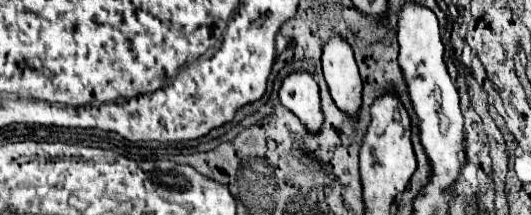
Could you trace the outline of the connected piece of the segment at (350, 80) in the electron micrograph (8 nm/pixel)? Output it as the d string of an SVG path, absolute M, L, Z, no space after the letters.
M334 34L324 42L322 70L332 100L346 110L346 114L356 116L362 102L362 78L354 62L352 48L340 34Z

